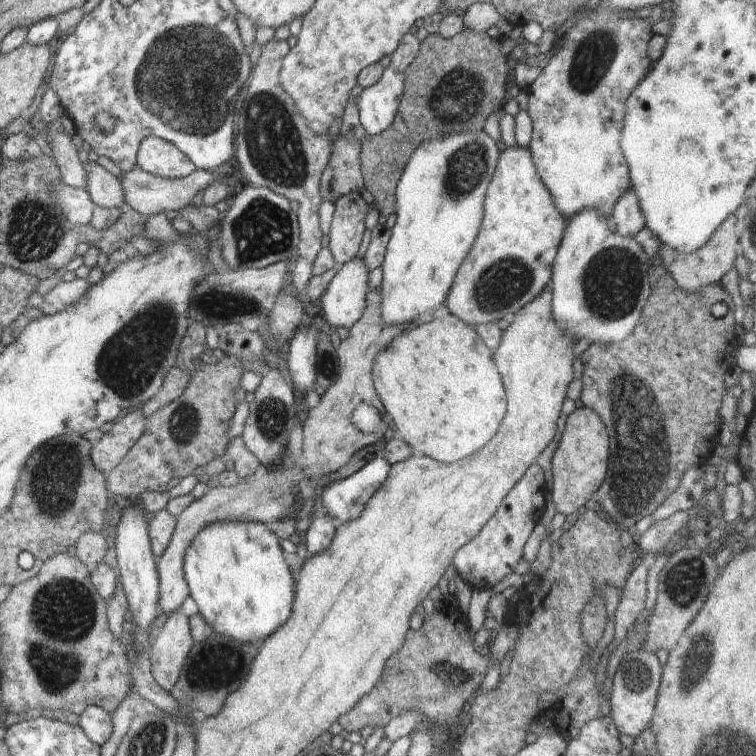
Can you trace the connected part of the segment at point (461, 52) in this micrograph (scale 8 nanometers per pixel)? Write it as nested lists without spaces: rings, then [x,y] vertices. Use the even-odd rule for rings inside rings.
[[[466,28],[451,39],[444,38],[439,32],[428,35],[420,43],[420,50],[414,62],[404,73],[404,92],[398,105],[397,117],[386,130],[375,136],[366,135],[361,141],[360,160],[365,188],[374,196],[374,206],[378,214],[390,216],[397,214],[395,188],[411,154],[422,142],[432,138],[444,138],[456,132],[483,130],[484,122],[490,114],[501,111],[506,98],[506,76],[508,76],[507,54],[502,54],[501,38],[492,38],[486,31],[477,33]]]

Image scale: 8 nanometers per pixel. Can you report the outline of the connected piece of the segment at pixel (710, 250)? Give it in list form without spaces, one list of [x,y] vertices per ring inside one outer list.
[[[735,213],[730,214],[710,237],[710,240],[706,240],[704,246],[700,246],[698,250],[690,252],[690,254],[684,254],[684,252],[678,252],[670,246],[660,244],[658,256],[662,258],[665,264],[666,270],[670,273],[670,276],[674,278],[676,285],[686,292],[696,292],[708,284],[720,283],[722,276],[726,274],[733,266],[735,266],[735,260],[739,254],[738,236],[736,236],[737,216]]]

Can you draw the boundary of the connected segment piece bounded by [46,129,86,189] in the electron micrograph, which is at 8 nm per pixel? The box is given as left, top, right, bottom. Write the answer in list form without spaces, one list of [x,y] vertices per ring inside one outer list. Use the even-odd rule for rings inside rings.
[[[64,130],[56,131],[51,136],[52,147],[46,149],[59,166],[61,180],[74,188],[86,188],[86,170],[78,158],[78,152],[70,134]]]

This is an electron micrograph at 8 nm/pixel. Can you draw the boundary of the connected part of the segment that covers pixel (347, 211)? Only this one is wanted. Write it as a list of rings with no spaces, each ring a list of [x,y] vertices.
[[[361,191],[350,192],[335,202],[335,212],[328,234],[328,247],[340,266],[358,256],[368,204]]]

